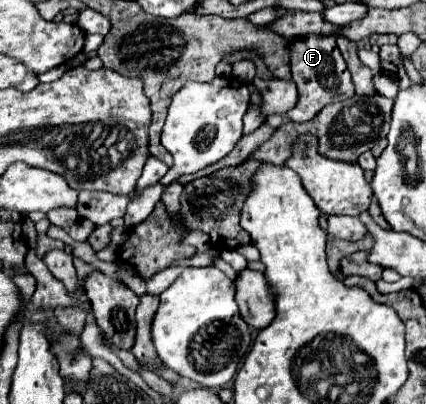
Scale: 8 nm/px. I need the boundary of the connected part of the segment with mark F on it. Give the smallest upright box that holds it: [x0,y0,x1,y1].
[287,35,355,123]

